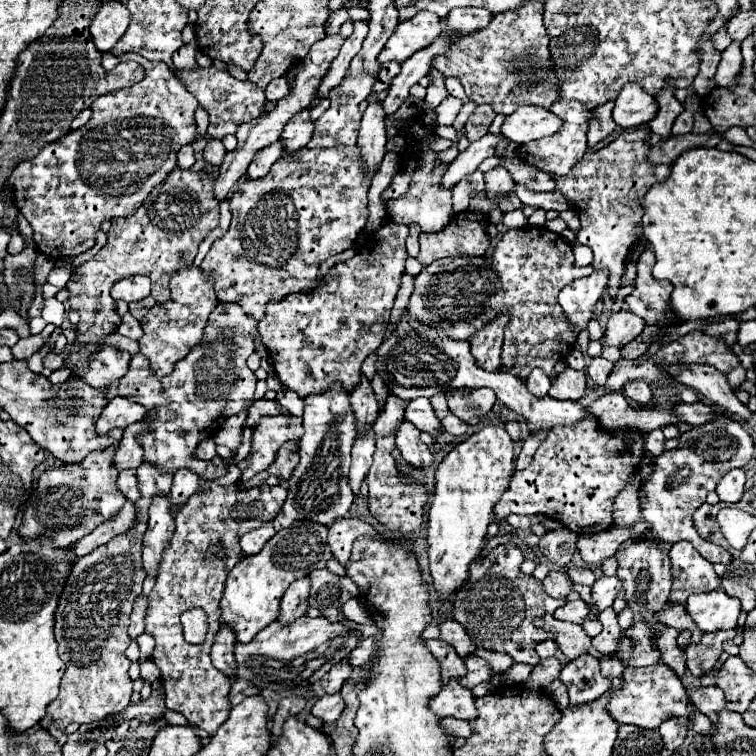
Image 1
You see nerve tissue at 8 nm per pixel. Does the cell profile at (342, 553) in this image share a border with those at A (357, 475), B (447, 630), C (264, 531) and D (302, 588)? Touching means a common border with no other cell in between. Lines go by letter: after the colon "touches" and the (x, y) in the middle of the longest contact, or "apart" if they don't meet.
A: apart
B: apart
C: apart
D: apart

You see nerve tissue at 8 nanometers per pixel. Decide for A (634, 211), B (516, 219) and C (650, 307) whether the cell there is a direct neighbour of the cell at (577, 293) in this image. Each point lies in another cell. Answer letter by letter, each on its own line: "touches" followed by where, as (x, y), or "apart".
A: touches (605, 269)
B: apart
C: apart

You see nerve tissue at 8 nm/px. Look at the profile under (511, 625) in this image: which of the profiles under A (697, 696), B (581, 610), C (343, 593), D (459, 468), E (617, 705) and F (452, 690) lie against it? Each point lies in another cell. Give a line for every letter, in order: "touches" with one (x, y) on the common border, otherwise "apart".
A: apart
B: touches (559, 606)
C: apart
D: touches (465, 580)
E: apart
F: apart

